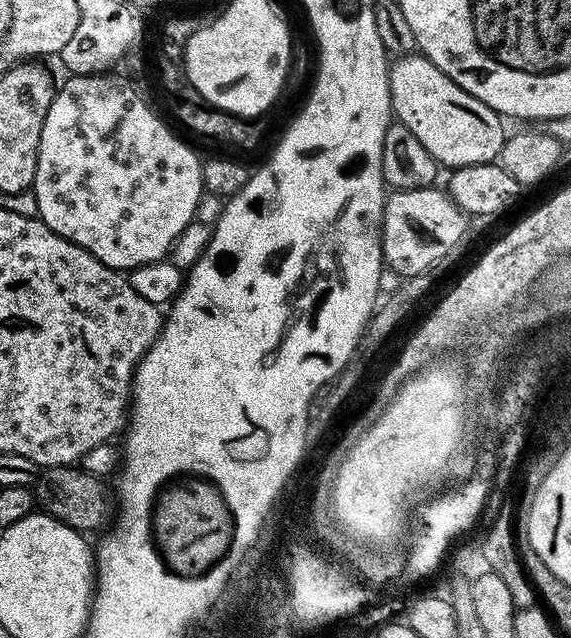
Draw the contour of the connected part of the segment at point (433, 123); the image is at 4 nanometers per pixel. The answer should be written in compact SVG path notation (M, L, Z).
M421 53L399 55L389 65L388 77L395 119L404 124L418 142L422 142L422 146L430 151L439 165L450 166L449 169L455 170L465 168L467 165L493 163L499 157L506 139L506 131L504 132L502 124L504 122L500 114L458 86L452 78Z

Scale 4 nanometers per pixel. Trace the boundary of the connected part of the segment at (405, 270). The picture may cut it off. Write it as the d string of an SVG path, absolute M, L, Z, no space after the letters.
M443 187L419 188L418 190L392 190L387 193L384 201L384 221L382 230L382 250L385 265L397 272L402 278L411 278L423 272L435 269L435 264L443 256L448 256L460 244L464 231L470 223L463 208L448 195Z

